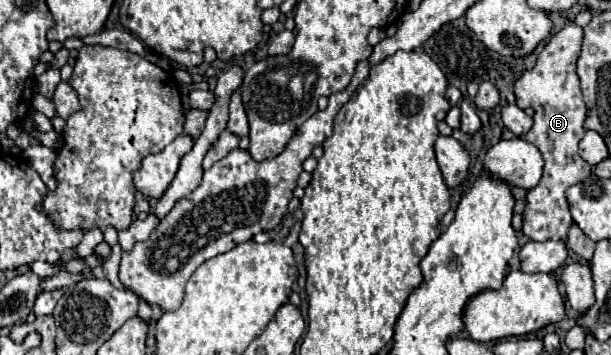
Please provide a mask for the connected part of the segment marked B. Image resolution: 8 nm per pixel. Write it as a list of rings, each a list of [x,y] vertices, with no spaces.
[[[569,24],[557,34],[551,36],[549,44],[539,54],[539,60],[533,70],[527,70],[515,82],[517,106],[535,110],[533,128],[521,138],[535,144],[545,160],[543,178],[537,188],[529,190],[527,206],[525,206],[525,222],[523,232],[535,242],[545,240],[565,240],[573,218],[569,214],[565,190],[573,184],[583,182],[591,174],[591,166],[579,156],[579,142],[585,136],[585,114],[587,106],[583,102],[583,94],[579,88],[579,78],[575,72],[575,62],[581,52],[583,28],[577,24]]]

